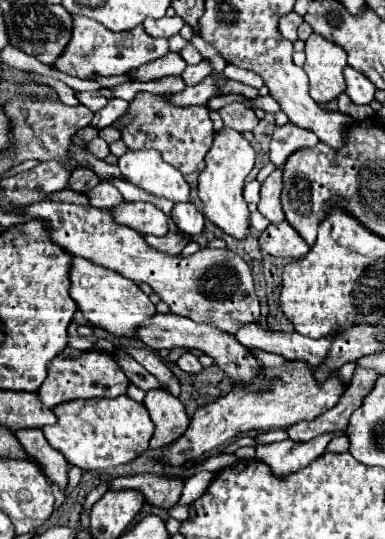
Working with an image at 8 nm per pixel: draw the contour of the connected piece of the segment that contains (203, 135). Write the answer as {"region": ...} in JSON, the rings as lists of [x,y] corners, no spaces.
{"region":[[[139,93],[131,103],[127,113],[131,115],[131,123],[129,125],[117,125],[113,123],[113,127],[117,127],[123,133],[123,141],[127,143],[129,149],[157,149],[163,159],[173,165],[177,171],[181,171],[183,175],[189,173],[201,173],[205,169],[205,153],[211,149],[213,145],[213,121],[209,119],[209,111],[203,105],[195,105],[189,109],[177,109],[173,105],[169,105],[169,101],[165,101],[167,95],[151,95],[151,93]]]}

